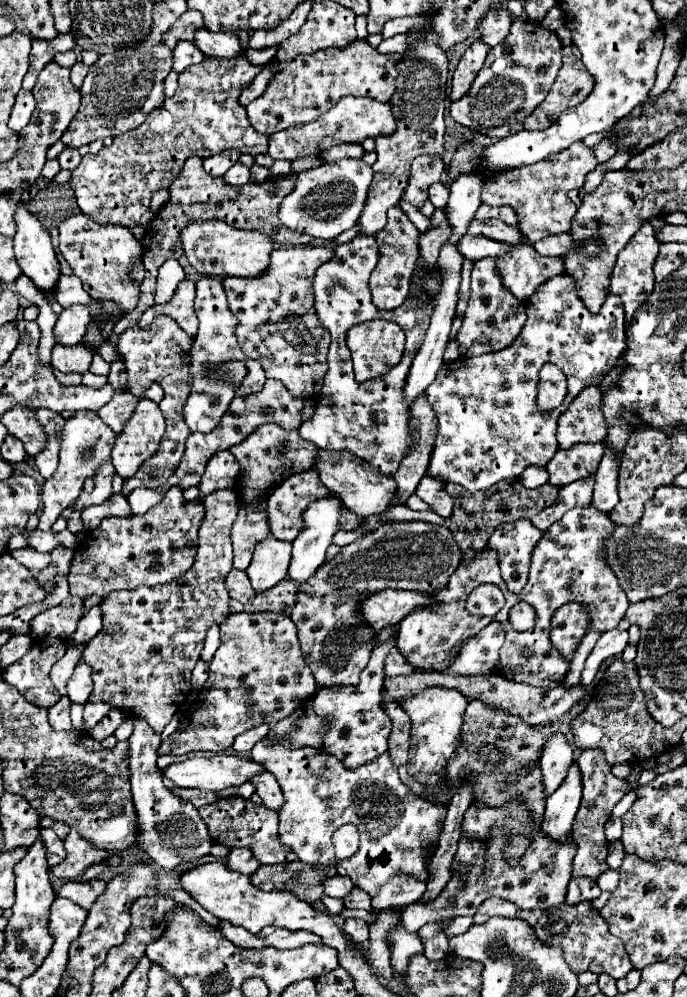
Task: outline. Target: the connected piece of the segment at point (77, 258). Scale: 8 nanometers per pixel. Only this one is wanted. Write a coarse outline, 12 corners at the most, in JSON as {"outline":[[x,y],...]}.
{"outline":[[62,221],[60,253],[96,300],[138,305],[142,245],[124,225]]}

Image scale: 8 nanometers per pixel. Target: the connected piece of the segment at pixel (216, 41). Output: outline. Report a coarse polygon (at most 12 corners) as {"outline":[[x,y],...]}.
{"outline":[[194,31],[192,41],[208,57],[242,51],[236,33]]}

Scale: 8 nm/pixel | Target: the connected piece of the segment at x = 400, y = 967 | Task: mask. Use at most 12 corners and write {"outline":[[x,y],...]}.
{"outline":[[402,927],[388,937],[392,967],[400,981],[406,979],[408,961],[422,953],[416,933]]}

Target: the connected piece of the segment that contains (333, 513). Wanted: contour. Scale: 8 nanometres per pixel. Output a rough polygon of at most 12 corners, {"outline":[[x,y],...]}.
{"outline":[[336,493],[304,509],[288,575],[306,581],[340,529]]}

